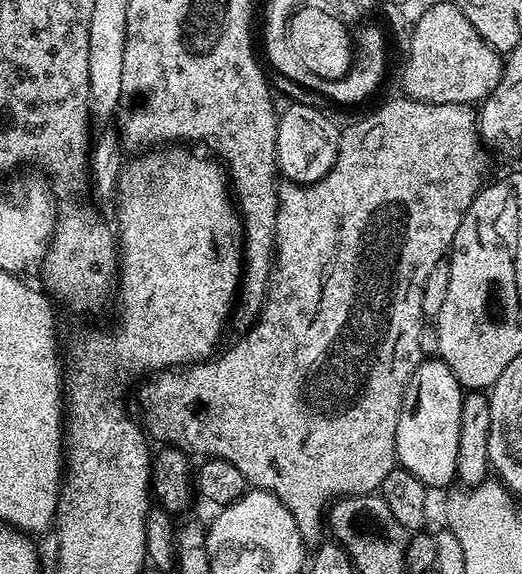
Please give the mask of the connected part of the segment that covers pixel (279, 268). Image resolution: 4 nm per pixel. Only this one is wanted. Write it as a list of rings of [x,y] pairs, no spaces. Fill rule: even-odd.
[[[398,95],[395,101],[384,102],[375,113],[368,114],[363,121],[358,121],[355,125],[348,126],[347,129],[343,128],[338,139],[336,163],[332,167],[332,171],[328,171],[328,175],[324,179],[320,179],[311,185],[296,185],[293,183],[279,184],[274,272],[270,278],[270,287],[266,290],[266,301],[262,305],[262,311],[258,314],[254,324],[246,331],[246,337],[240,338],[227,353],[219,352],[213,359],[207,359],[201,363],[195,363],[185,367],[164,369],[153,374],[149,379],[143,380],[146,382],[138,389],[138,405],[142,408],[140,424],[143,430],[145,430],[155,442],[158,440],[162,441],[158,443],[165,443],[167,446],[175,449],[183,449],[187,455],[199,453],[199,458],[202,459],[219,457],[228,463],[232,463],[232,467],[237,467],[238,470],[240,470],[240,475],[244,475],[247,486],[255,489],[263,489],[272,495],[276,495],[276,499],[280,499],[280,503],[284,503],[284,507],[292,513],[292,519],[296,521],[296,527],[300,531],[300,535],[307,546],[317,546],[319,542],[323,540],[324,518],[327,516],[328,510],[333,502],[337,501],[340,497],[364,497],[373,494],[375,491],[381,490],[384,479],[388,479],[390,472],[396,468],[396,458],[398,456],[398,452],[396,451],[396,423],[400,423],[402,396],[406,393],[406,388],[412,379],[412,375],[416,371],[416,367],[424,359],[419,344],[420,331],[424,324],[422,308],[420,307],[420,299],[424,299],[424,283],[428,279],[428,274],[432,272],[432,267],[436,267],[436,263],[440,263],[447,254],[449,254],[450,245],[454,241],[456,231],[460,231],[460,223],[464,219],[468,207],[472,207],[472,199],[476,196],[478,190],[483,188],[484,180],[482,181],[482,176],[486,173],[485,151],[487,152],[484,148],[484,142],[482,138],[478,136],[478,115],[474,105],[424,103],[423,101],[414,101],[411,97],[405,95]]]

